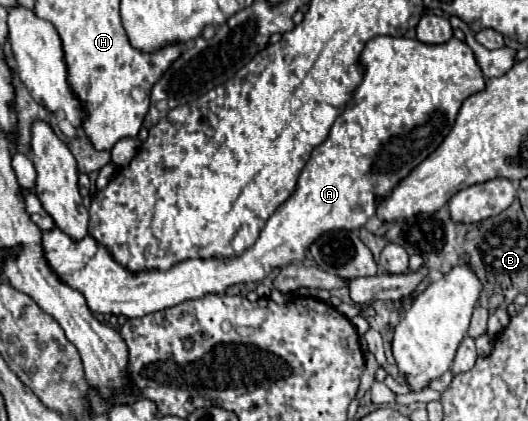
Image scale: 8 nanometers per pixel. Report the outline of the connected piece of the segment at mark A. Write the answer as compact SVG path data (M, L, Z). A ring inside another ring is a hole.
M375 37L365 45L361 63L367 69L361 85L333 123L329 137L311 153L295 193L273 213L255 245L241 257L187 259L169 271L129 273L89 235L75 243L53 227L41 231L41 247L47 265L65 285L85 297L93 313L127 315L133 319L207 293L223 293L235 283L261 281L275 267L301 263L309 243L323 231L353 231L363 227L367 219L375 215L375 197L389 195L403 177L439 147L451 131L461 103L469 95L485 89L485 77L471 47L457 37L441 45L427 45L407 37Z

